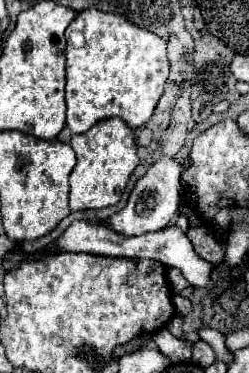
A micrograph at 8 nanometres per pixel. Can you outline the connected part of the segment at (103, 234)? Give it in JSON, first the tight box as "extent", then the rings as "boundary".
{"extent":[55,221,213,287],"boundary":[[[75,221],[71,223],[65,233],[57,239],[55,243],[57,251],[61,253],[95,253],[95,255],[111,255],[111,257],[149,257],[149,259],[157,259],[169,267],[177,267],[183,271],[185,279],[193,285],[193,287],[207,287],[211,283],[211,271],[213,265],[207,263],[205,259],[201,259],[191,241],[187,239],[187,235],[181,233],[179,227],[167,227],[163,231],[155,231],[155,233],[145,233],[139,237],[125,237],[125,235],[117,235],[117,231],[113,231],[109,225],[105,223],[91,223],[91,221]]]}

